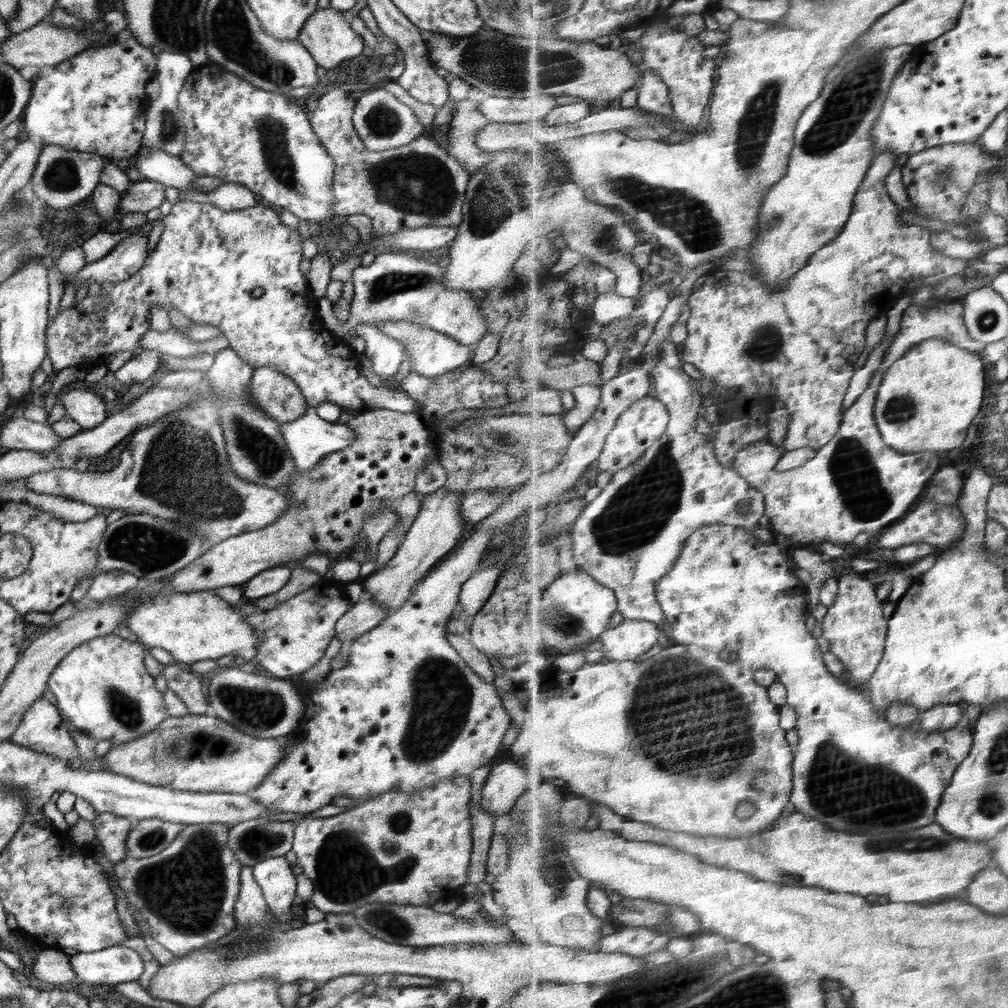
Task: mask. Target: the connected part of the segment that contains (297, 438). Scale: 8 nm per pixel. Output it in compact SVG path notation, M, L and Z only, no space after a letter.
M310 405L306 407L301 419L281 424L280 430L286 448L292 455L292 460L299 473L310 472L310 468L317 466L323 456L350 446L350 443L354 442L355 436L352 428L347 424L334 424L319 418L316 409Z

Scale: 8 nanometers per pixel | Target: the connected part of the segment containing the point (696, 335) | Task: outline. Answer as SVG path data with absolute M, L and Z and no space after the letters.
M884 152L876 158L873 166L870 167L869 174L866 175L865 182L862 183L861 190L858 191L857 202L854 203L854 212L849 222L846 223L844 232L826 248L818 251L813 256L813 259L810 260L808 266L798 272L797 276L794 276L789 281L789 284L786 284L785 288L780 290L767 288L767 285L763 284L764 280L754 277L750 271L718 270L718 272L709 275L707 281L691 296L689 306L693 308L693 314L688 324L690 336L684 343L684 354L682 354L684 362L696 366L700 372L704 373L704 378L711 379L714 382L716 387L709 393L710 397L718 397L720 395L718 399L730 402L730 390L732 390L732 394L736 394L736 392L740 394L742 386L744 386L744 400L746 398L752 400L752 398L758 398L758 396L764 394L764 398L768 398L768 396L774 398L776 407L781 405L790 409L790 412L792 412L792 425L784 444L784 447L788 450L798 450L798 448L806 448L806 446L819 450L831 440L834 440L838 432L841 432L845 424L845 398L850 390L852 379L856 375L856 366L852 364L850 358L854 354L864 351L867 347L866 340L869 338L869 327L872 322L883 314L889 314L898 305L904 294L904 288L912 282L912 278L918 281L918 278L924 279L929 276L938 276L938 274L943 274L950 278L950 276L956 276L956 274L963 274L964 270L968 270L968 266L970 266L970 261L968 260L957 260L946 256L945 253L934 251L933 239L936 232L933 230L928 232L922 226L906 226L900 220L900 232L898 232L898 218L896 216L900 214L900 206L894 204L894 200L890 198L890 194L886 190L886 180L892 174L898 157L894 152L892 154Z

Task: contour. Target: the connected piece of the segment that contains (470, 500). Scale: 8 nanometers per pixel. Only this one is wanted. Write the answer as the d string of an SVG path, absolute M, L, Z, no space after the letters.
M512 487L512 491L502 489L480 489L465 495L461 500L460 515L465 524L476 523L492 514L498 506L512 494L518 487Z

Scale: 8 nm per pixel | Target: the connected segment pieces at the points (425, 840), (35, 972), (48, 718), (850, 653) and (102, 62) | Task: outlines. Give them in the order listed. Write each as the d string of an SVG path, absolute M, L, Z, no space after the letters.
M458 776L454 779L438 781L435 785L428 786L428 788L424 788L423 791L418 793L386 792L366 801L362 806L352 807L349 811L326 818L312 818L310 815L307 816L307 814L302 813L279 812L275 810L275 808L268 808L263 805L262 809L265 809L268 816L274 821L292 822L291 824L294 824L293 846L291 850L293 850L297 856L297 865L302 869L302 873L314 884L314 892L312 892L313 896L311 899L314 908L318 908L318 910L322 910L322 912L326 914L353 914L362 906L373 903L414 904L432 908L438 901L461 899L460 894L463 894L463 886L468 883L468 868L471 862L473 846L470 825L470 821L472 820L470 820L471 816L469 813L470 798L469 778Z
M42 948L37 953L35 964L28 967L28 972L34 979L38 978L56 986L72 982L75 972L70 965L70 955L52 948Z
M43 696L36 699L34 704L24 713L24 717L22 717L18 728L10 736L10 741L21 744L34 752L56 756L56 758L64 760L67 763L73 763L75 766L86 771L105 771L102 759L100 758L92 759L92 761L80 760L78 747L70 736L69 731L63 726L61 712Z
M849 574L839 578L840 594L829 607L829 615L824 620L824 636L828 638L831 644L831 652L833 652L846 666L848 674L850 674L850 684L858 686L866 686L868 680L872 680L874 673L881 666L884 658L884 652L887 648L888 636L888 620L884 614L884 602L880 602L876 596L876 586L866 577L860 574Z
M126 28L116 34L116 40L112 40L110 44L99 45L94 48L86 48L86 50L57 64L54 71L49 76L37 76L32 81L33 89L31 98L26 105L26 109L24 109L23 116L20 117L22 129L27 132L28 137L32 140L40 140L45 145L55 144L78 152L98 153L113 161L119 161L122 158L130 158L130 156L138 154L140 147L142 147L142 135L144 135L145 129L145 112L146 107L149 104L149 100L146 99L145 87L152 78L156 78L156 74L157 54L149 48L142 47L141 44L136 41L134 33Z

